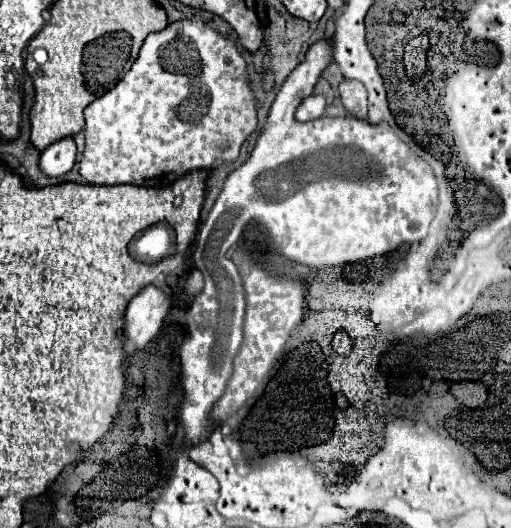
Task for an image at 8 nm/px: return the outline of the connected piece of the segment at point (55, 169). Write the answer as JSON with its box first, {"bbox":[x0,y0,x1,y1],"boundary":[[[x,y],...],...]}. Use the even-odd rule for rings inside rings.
{"bbox":[40,138,76,176],"boundary":[[[64,138],[52,146],[48,146],[40,154],[40,170],[46,176],[64,176],[76,164],[76,144],[72,138]]]}

